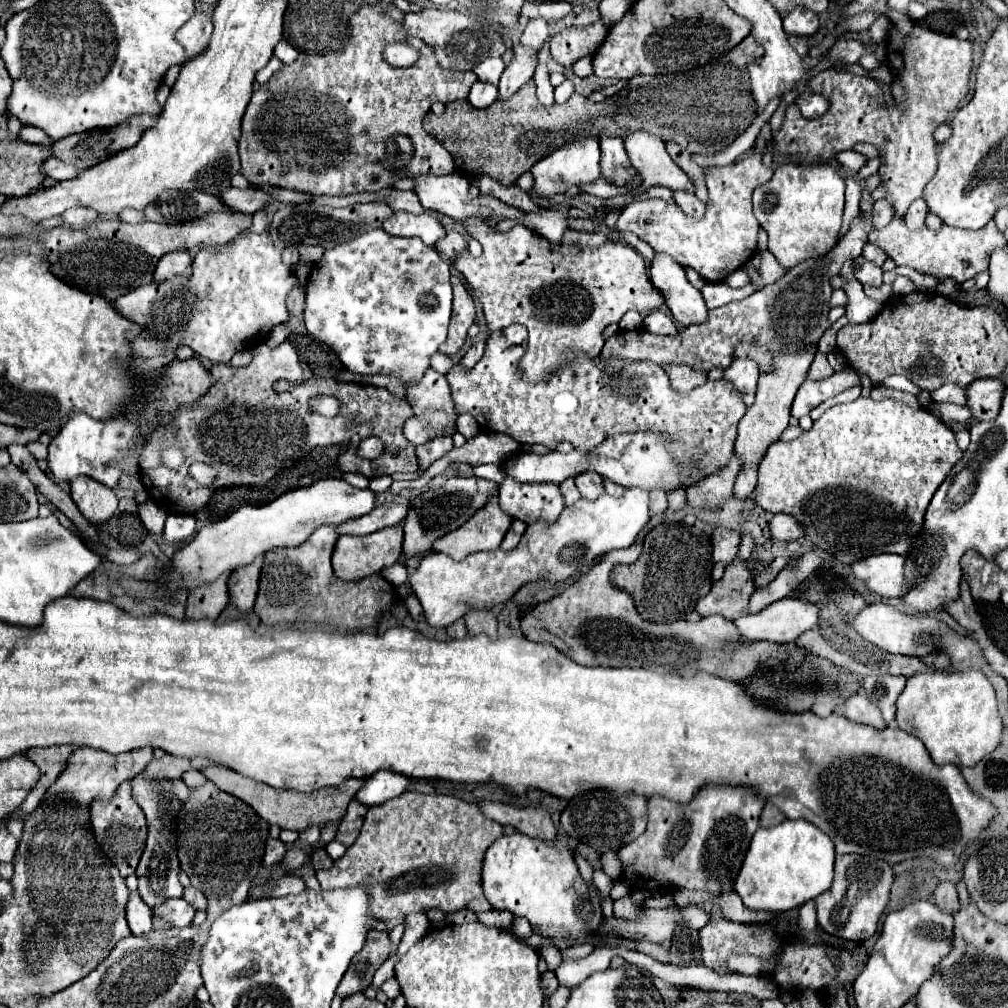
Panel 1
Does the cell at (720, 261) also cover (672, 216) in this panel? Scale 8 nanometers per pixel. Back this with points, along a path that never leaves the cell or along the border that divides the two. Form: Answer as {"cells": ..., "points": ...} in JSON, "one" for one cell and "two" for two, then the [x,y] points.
{"cells":"one","points":[[697,251],[694,237]]}

